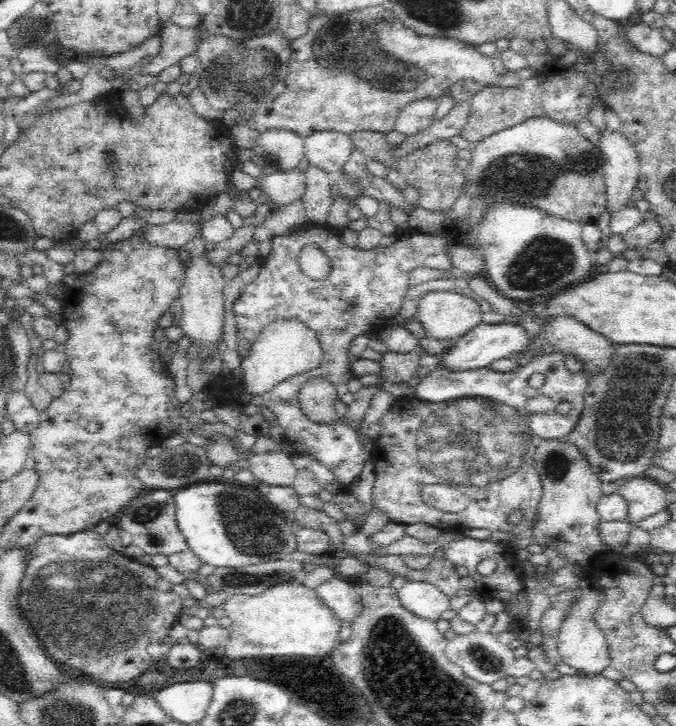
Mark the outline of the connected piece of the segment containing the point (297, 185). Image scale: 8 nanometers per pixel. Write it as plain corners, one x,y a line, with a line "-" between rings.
298,168
290,172
265,175
257,180
257,187
267,195
271,207
279,209
295,200
302,200
306,191
305,172

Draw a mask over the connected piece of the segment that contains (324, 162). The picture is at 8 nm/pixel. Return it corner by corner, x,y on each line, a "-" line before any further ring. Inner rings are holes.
314,132
303,140
310,166
330,175
341,173
353,152
351,136
340,132

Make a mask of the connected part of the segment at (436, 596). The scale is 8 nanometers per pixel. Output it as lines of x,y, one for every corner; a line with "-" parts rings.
409,581
398,590
398,601
402,607
420,618
438,621
449,609
449,598
436,586
421,581

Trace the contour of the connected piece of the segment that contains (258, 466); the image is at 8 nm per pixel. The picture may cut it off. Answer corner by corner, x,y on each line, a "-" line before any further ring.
280,451
252,454
249,459
249,470
255,480
268,486
293,486
297,468
291,457

